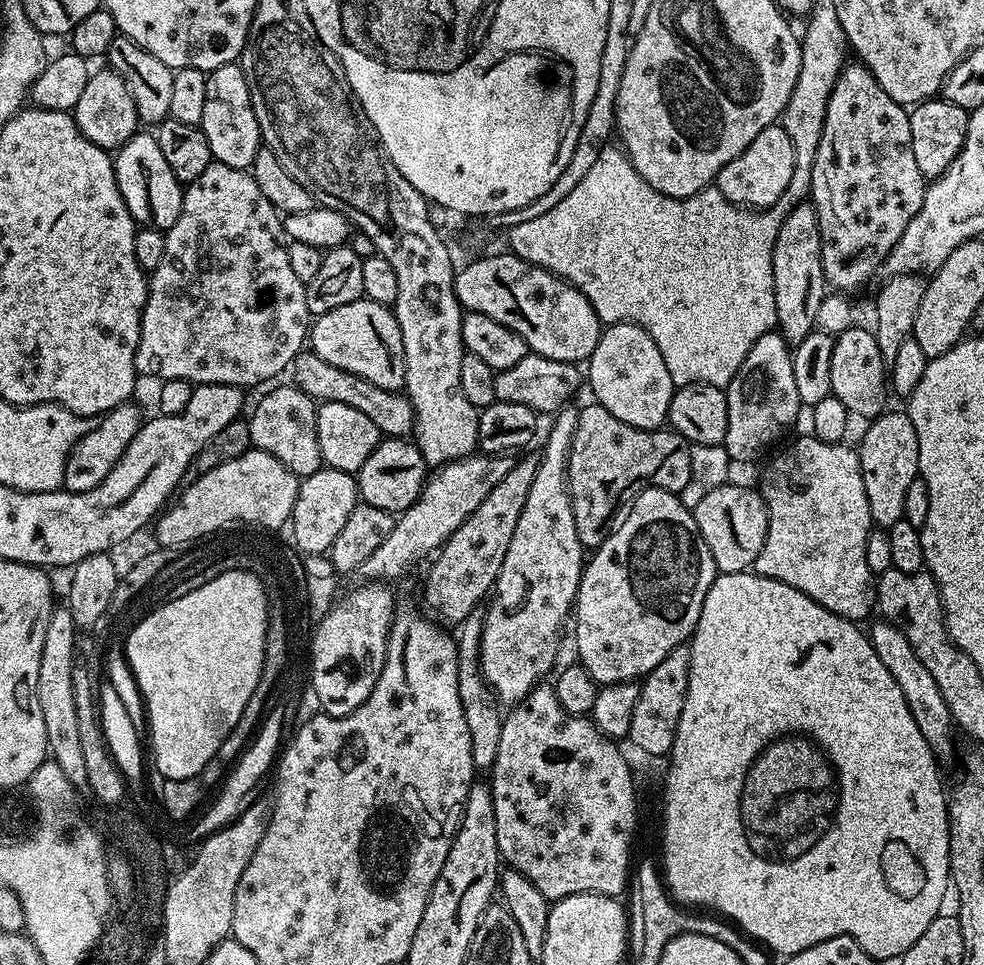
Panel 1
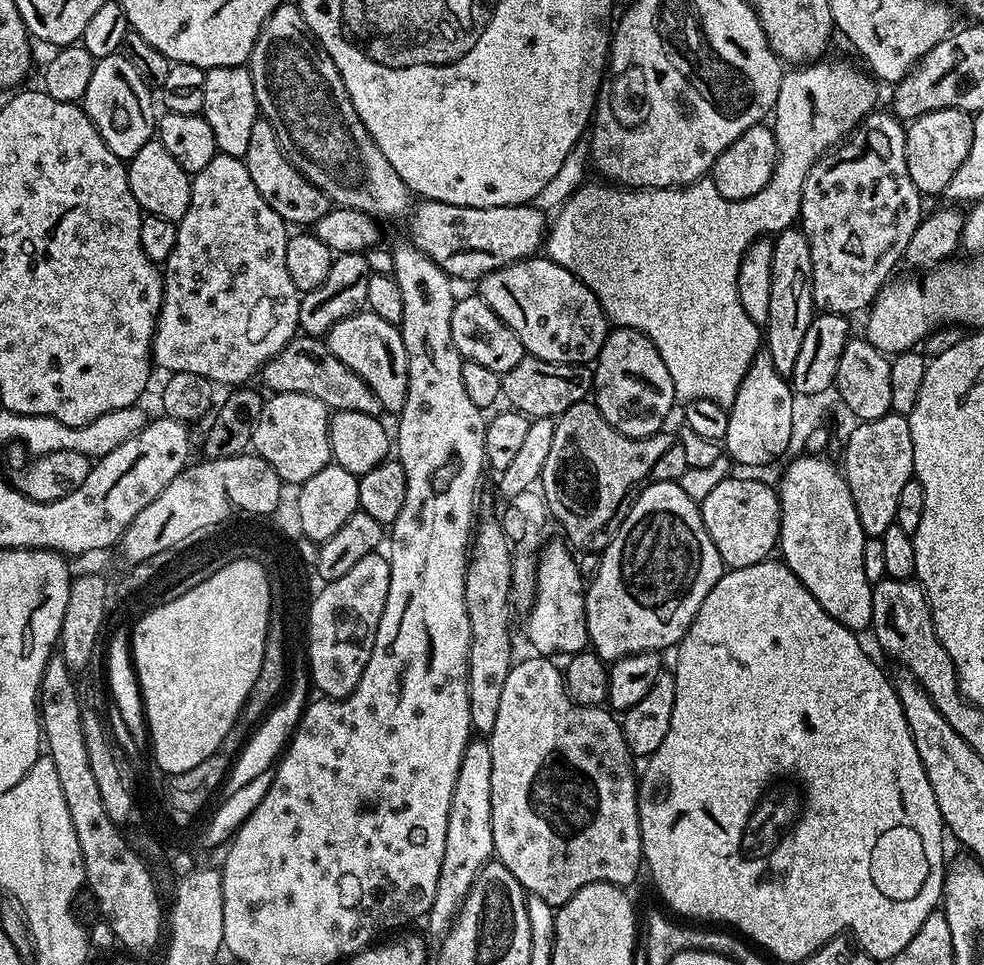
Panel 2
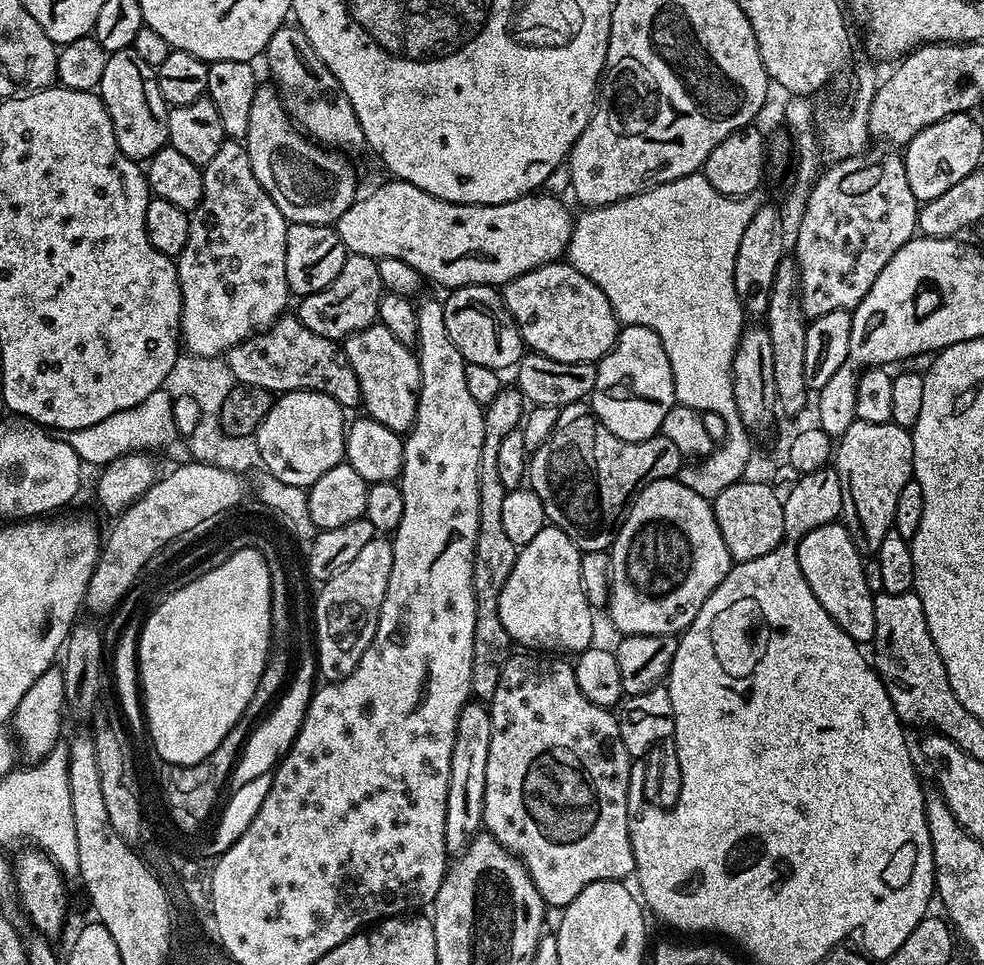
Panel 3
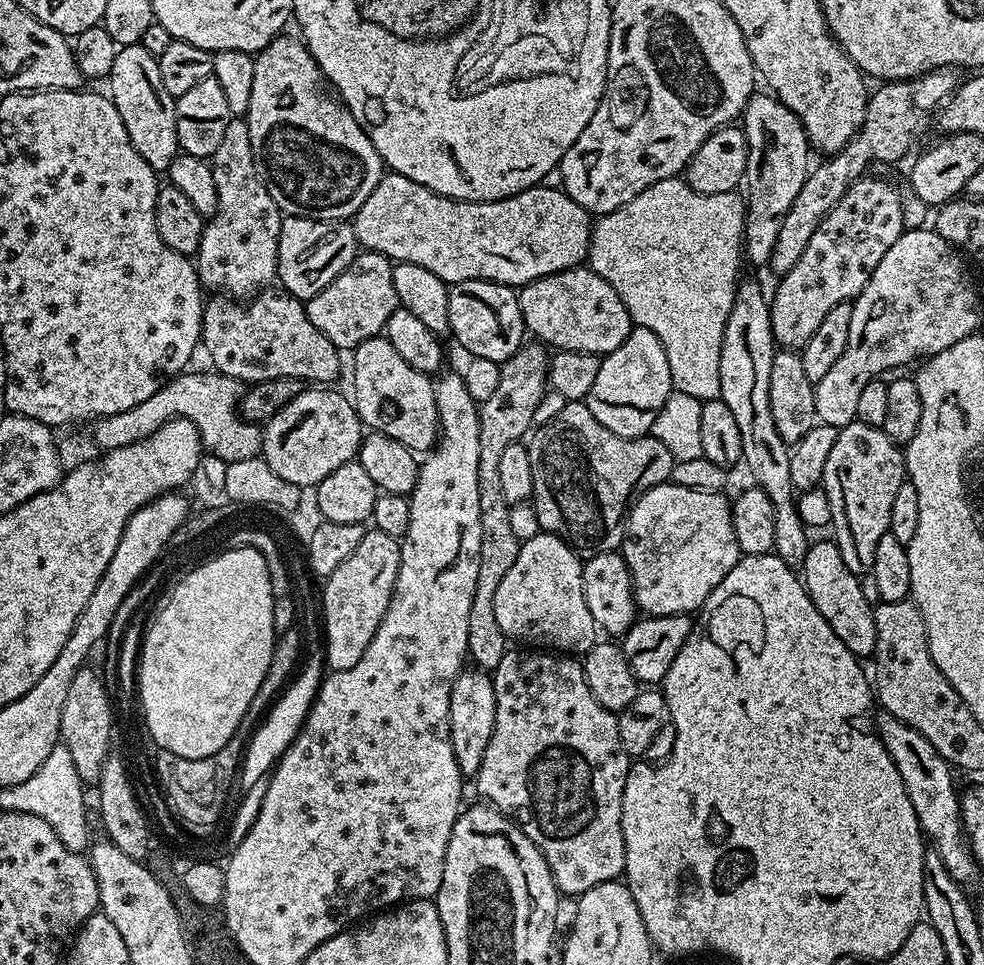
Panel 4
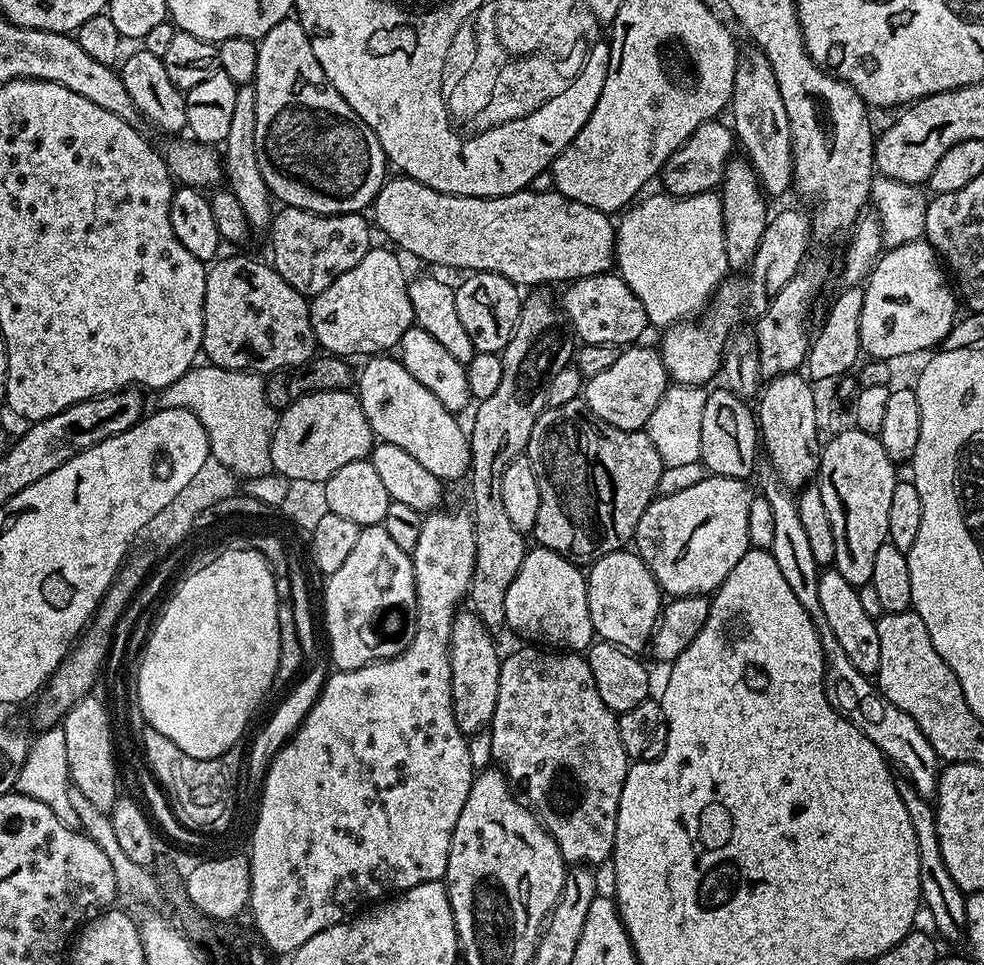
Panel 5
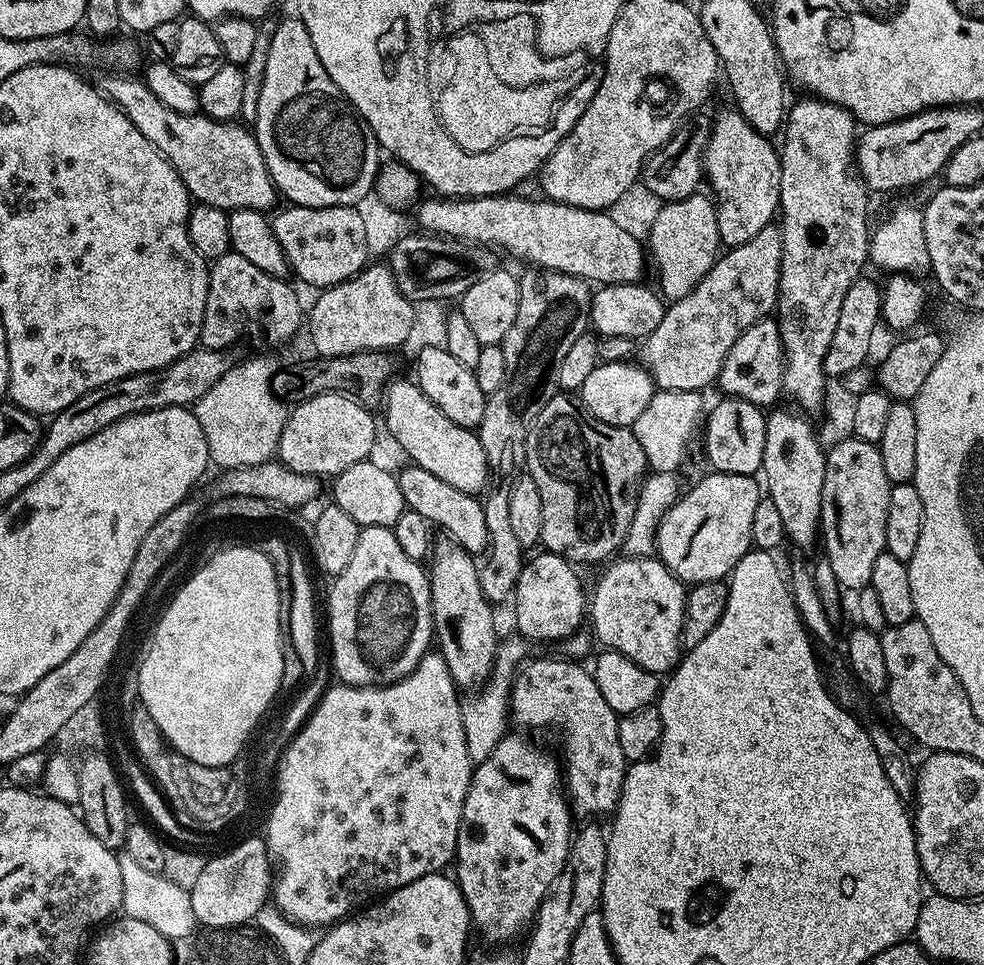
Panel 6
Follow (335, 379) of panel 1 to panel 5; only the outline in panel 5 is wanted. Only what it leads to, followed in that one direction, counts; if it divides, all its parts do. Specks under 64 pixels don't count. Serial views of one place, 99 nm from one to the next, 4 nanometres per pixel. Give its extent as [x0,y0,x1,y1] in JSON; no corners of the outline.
[203,256,318,374]

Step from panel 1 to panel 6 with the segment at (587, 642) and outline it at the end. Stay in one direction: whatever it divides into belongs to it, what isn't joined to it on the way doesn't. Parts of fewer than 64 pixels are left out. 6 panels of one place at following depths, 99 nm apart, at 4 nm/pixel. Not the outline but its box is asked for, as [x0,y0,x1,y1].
[656,471,762,585]

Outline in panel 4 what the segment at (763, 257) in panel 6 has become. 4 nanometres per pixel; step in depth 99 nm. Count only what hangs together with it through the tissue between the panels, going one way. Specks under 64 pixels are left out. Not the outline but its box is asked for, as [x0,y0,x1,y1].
[770,68,958,277]

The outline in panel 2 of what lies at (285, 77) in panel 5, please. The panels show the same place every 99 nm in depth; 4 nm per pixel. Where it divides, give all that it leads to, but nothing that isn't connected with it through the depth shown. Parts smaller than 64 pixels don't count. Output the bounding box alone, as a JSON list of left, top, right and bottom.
[242,118,328,226]

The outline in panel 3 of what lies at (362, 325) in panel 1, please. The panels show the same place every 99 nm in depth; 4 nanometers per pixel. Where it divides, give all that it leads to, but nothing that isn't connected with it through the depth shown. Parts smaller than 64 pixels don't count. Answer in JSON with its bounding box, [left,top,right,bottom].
[342,322,420,434]

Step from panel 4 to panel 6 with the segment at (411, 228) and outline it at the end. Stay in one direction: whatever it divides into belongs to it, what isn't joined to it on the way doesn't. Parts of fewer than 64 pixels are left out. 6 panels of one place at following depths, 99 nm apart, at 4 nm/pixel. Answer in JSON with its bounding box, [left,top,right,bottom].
[416,194,646,286]

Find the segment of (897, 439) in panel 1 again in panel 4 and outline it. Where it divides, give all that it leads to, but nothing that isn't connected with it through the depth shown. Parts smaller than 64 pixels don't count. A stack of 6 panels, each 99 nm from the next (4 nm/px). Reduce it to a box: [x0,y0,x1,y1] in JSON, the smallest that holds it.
[822,422,906,576]

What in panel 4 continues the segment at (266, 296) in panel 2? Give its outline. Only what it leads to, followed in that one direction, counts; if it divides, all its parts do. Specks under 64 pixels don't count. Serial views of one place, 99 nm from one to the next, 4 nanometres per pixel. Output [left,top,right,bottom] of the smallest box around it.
[194,118,282,294]

